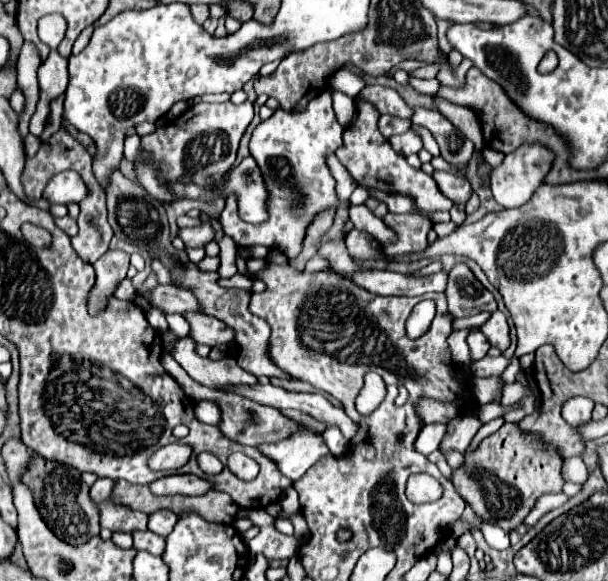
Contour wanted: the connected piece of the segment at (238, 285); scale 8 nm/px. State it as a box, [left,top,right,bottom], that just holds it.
[217,273,251,289]

